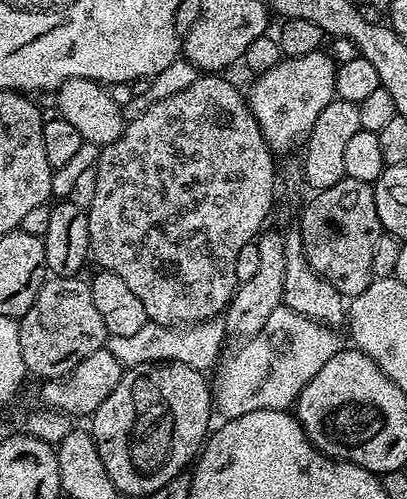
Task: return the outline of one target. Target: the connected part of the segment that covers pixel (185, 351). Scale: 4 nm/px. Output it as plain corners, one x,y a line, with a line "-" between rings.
221,316
186,326
148,321
145,326
141,326
140,330
137,330
136,334
108,337
105,347
126,367
153,363
176,363
207,372
218,365
219,354
227,337
227,322

